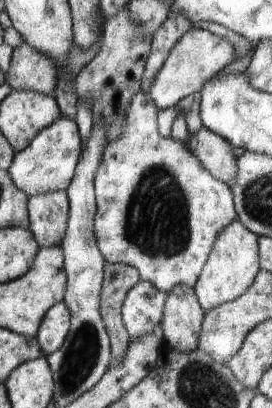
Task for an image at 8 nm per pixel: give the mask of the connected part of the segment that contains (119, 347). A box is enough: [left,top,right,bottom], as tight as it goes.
[99,262,141,368]

